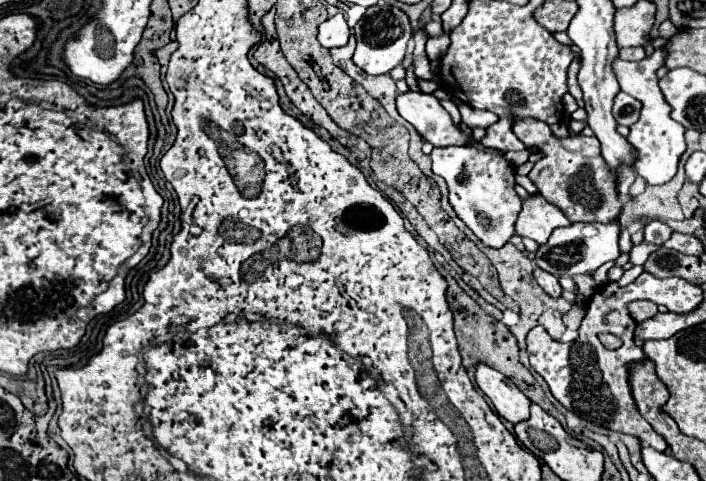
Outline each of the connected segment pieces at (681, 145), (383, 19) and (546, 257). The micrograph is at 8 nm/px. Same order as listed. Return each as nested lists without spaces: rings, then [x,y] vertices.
[[[660,48],[656,49],[650,57],[637,61],[637,63],[621,61],[621,59],[615,59],[615,63],[613,63],[613,71],[617,75],[621,89],[625,93],[629,93],[631,97],[639,99],[643,105],[639,121],[629,127],[627,141],[637,151],[637,159],[633,163],[633,169],[639,177],[645,179],[647,185],[663,185],[663,183],[671,181],[677,173],[677,163],[687,149],[685,137],[683,137],[685,127],[669,117],[671,107],[667,105],[667,101],[661,95],[659,79],[656,75],[656,71],[663,66],[665,58],[666,52]]]
[[[373,5],[371,9],[367,9],[365,17],[355,25],[357,49],[355,49],[353,61],[369,75],[385,75],[403,63],[407,41],[411,39],[411,35],[413,35],[413,29],[409,25],[407,15],[401,9],[389,7],[389,5]]]
[[[573,223],[569,227],[559,227],[557,231],[553,231],[553,235],[549,237],[547,243],[539,245],[537,253],[535,253],[535,263],[539,269],[545,269],[547,273],[561,277],[561,275],[581,275],[581,273],[589,273],[595,271],[597,267],[601,267],[607,261],[617,259],[619,255],[619,223]]]

